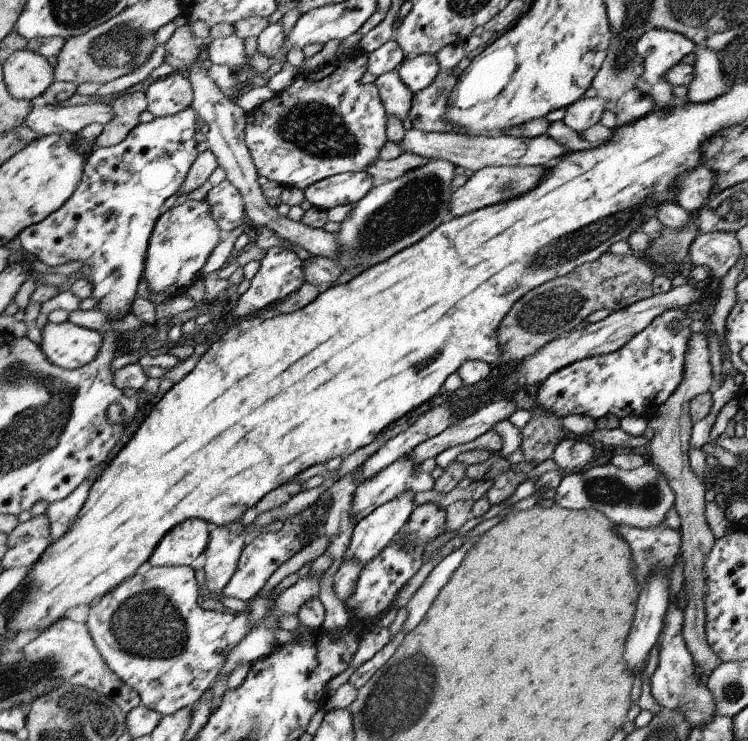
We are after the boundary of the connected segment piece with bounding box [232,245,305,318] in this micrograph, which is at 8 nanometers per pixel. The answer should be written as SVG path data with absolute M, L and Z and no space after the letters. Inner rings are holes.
M275 245L269 248L264 258L260 260L260 270L252 278L250 288L242 296L239 296L236 306L232 308L232 315L236 318L244 318L244 316L258 314L262 308L267 308L269 305L284 300L290 294L297 292L305 284L302 262L298 258L298 254L293 252L290 247Z

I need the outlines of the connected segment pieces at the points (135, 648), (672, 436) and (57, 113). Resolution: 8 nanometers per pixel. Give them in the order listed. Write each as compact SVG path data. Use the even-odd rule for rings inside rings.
M186 566L153 567L147 572L138 572L130 580L112 592L108 592L96 606L90 608L86 628L96 649L110 670L141 699L141 705L168 716L186 707L192 707L213 685L218 672L226 662L226 654L258 626L276 606L276 597L262 594L252 598L244 612L216 612L202 610L196 604L196 578L194 570Z
M694 332L688 340L688 352L686 352L682 383L676 388L672 396L661 405L655 415L647 420L648 428L654 430L654 438L647 446L650 458L652 458L655 467L666 476L670 488L674 490L674 496L676 496L674 507L682 521L679 528L681 532L681 556L685 563L682 589L686 590L688 602L686 602L686 608L683 610L684 623L681 632L688 652L690 652L695 664L702 668L705 679L710 678L710 674L722 664L718 654L710 648L705 634L704 594L706 594L706 574L704 574L704 562L706 562L708 552L712 550L712 546L715 544L715 539L705 516L706 487L702 482L703 478L692 472L688 450L694 424L690 417L690 402L704 392L712 392L714 389L713 382L708 336L702 334L702 332Z
M101 102L83 104L82 106L45 105L32 108L31 115L24 122L32 132L47 136L56 132L79 134L89 124L102 125L114 118L110 105Z

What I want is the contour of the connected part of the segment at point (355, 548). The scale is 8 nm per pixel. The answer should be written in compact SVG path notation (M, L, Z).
M402 492L398 494L394 500L382 504L376 508L374 512L368 514L366 518L362 518L356 523L353 529L353 534L350 540L348 550L342 556L342 562L346 560L356 560L362 566L366 566L374 556L378 556L386 546L394 542L394 538L398 536L404 524L408 523L412 512L414 512L414 492Z

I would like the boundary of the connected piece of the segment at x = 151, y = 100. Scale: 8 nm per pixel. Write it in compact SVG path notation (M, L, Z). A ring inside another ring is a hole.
M174 72L156 80L146 93L147 111L155 117L177 114L192 105L194 92L187 73Z

